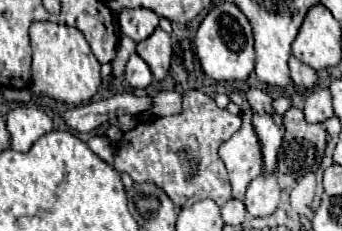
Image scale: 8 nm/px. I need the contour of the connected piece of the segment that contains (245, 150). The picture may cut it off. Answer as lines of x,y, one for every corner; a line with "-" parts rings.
251,109
241,113
241,129
219,147
219,157
227,167
229,183
233,187
233,197
243,201
247,185
263,173
263,163
259,159
259,141
251,127

